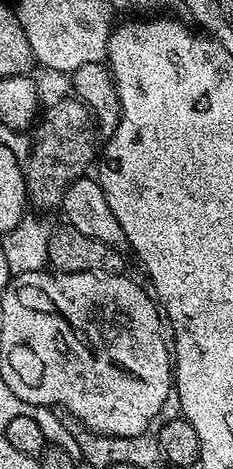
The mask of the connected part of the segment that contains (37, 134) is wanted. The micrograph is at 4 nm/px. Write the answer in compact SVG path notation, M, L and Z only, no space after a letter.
M76 98L57 100L46 112L44 109L40 113L31 132L29 151L24 157L23 167L28 203L32 207L34 204L35 207L42 208L42 213L49 214L52 208L60 209L63 194L67 194L67 186L90 171L95 152L93 156L93 128L89 122L91 123L90 110Z

